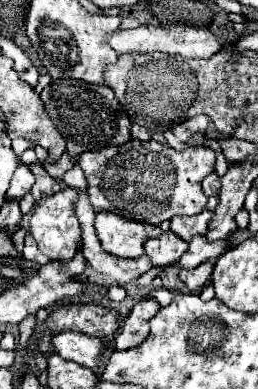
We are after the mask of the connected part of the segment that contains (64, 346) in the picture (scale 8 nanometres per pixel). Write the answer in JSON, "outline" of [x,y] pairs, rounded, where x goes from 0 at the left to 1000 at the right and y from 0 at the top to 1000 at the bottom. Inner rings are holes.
{"outline":[[[229,853],[205,864],[205,889],[221,910],[252,925],[322,936],[337,946],[384,946],[384,915],[399,905],[399,879],[314,853]]]}

